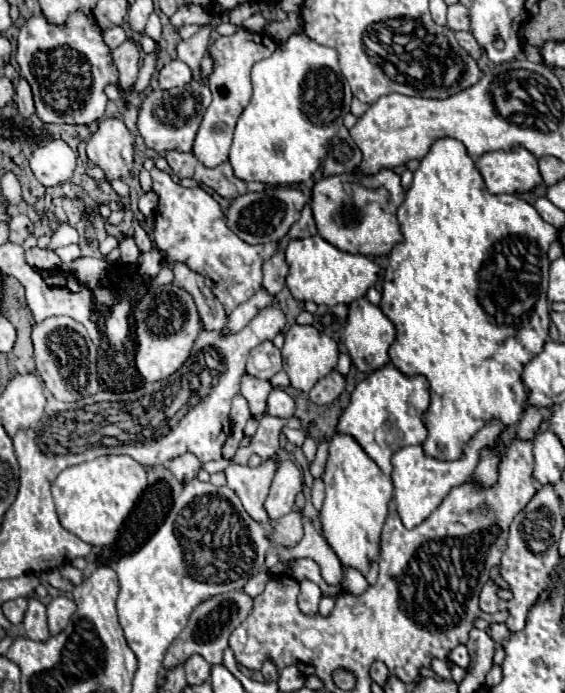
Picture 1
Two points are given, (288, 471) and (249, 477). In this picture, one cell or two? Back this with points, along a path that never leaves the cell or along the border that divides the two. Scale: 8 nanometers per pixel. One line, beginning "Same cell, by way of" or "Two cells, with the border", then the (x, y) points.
Two cells, with the border (272, 523), (271, 519), (268, 517), (268, 512), (265, 508), (265, 502), (268, 498), (272, 481), (276, 476), (276, 471), (278, 470), (279, 466)

